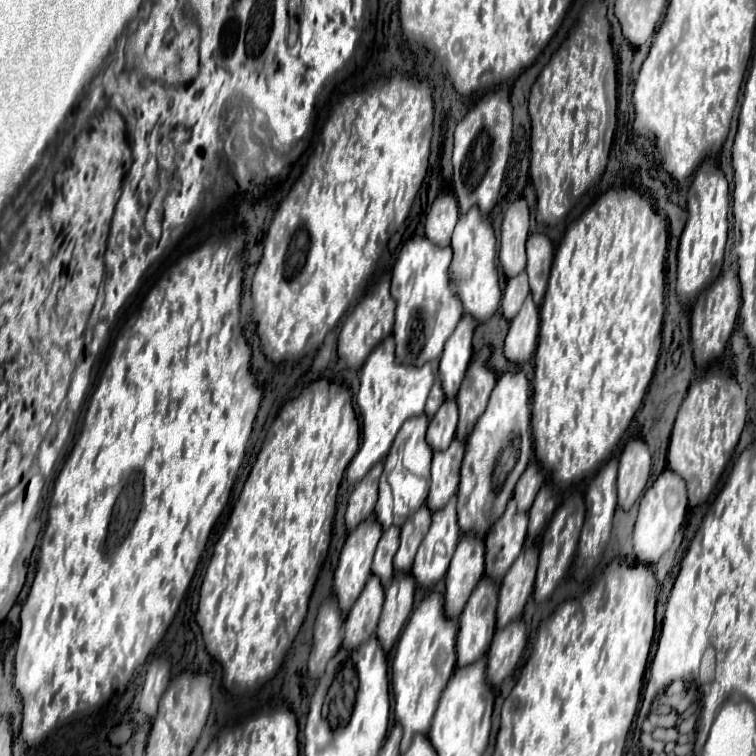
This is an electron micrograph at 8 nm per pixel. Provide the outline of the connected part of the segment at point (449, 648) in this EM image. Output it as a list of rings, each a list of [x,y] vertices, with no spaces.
[[[431,593],[411,613],[395,649],[393,659],[393,697],[395,697],[395,721],[403,729],[401,753],[405,753],[415,735],[427,735],[433,715],[437,711],[443,689],[455,669],[455,633],[457,621],[447,619],[443,611],[443,597]]]

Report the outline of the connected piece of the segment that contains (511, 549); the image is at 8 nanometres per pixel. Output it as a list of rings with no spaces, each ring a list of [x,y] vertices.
[[[513,499],[507,505],[507,511],[501,519],[495,521],[491,527],[491,533],[485,537],[485,577],[501,583],[507,575],[509,567],[519,557],[523,545],[525,545],[525,533],[527,533],[527,513],[517,513]]]

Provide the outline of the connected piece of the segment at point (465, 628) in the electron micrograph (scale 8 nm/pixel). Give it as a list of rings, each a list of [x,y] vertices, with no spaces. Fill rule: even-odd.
[[[479,581],[463,615],[459,617],[457,633],[457,667],[467,667],[485,657],[495,635],[497,585]]]

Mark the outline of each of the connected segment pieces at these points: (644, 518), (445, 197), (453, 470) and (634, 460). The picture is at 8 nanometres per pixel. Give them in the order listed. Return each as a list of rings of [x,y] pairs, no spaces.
[[[665,469],[657,481],[653,483],[651,489],[645,491],[641,503],[639,503],[639,515],[635,523],[635,533],[633,533],[633,553],[635,561],[643,565],[653,565],[657,563],[663,553],[671,547],[677,531],[681,529],[681,523],[687,513],[687,491],[685,491],[685,481],[673,473],[671,469]]]
[[[441,193],[427,213],[425,233],[429,241],[439,247],[449,247],[457,221],[459,221],[459,207],[455,197],[451,193]]]
[[[455,439],[451,443],[451,449],[447,449],[447,453],[433,455],[431,489],[427,497],[427,507],[431,511],[443,509],[449,503],[449,499],[457,493],[463,453],[465,453],[465,445],[459,439]]]
[[[631,439],[619,457],[617,491],[621,509],[629,511],[637,503],[637,499],[647,487],[649,477],[651,477],[651,451],[643,441]]]

